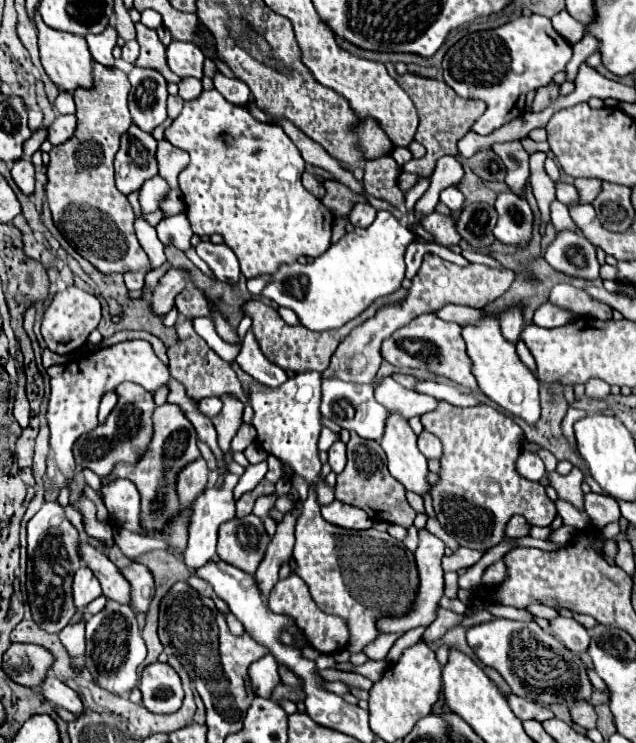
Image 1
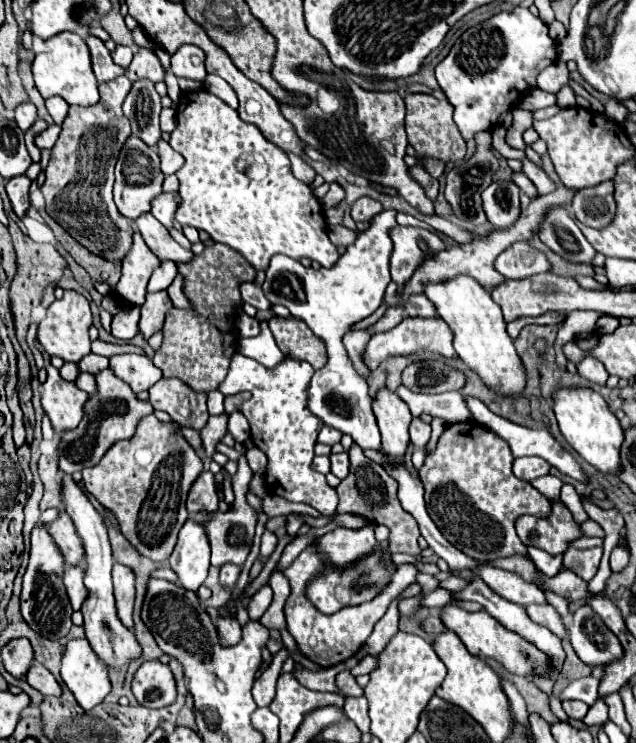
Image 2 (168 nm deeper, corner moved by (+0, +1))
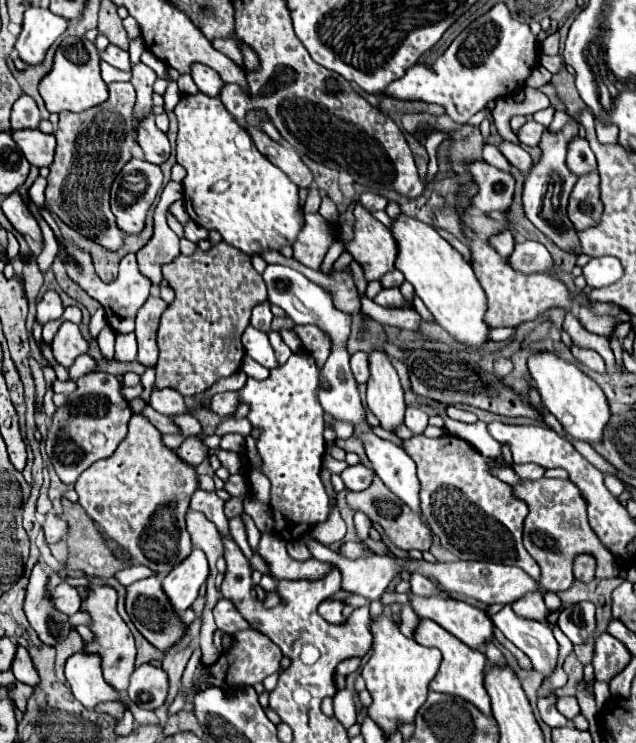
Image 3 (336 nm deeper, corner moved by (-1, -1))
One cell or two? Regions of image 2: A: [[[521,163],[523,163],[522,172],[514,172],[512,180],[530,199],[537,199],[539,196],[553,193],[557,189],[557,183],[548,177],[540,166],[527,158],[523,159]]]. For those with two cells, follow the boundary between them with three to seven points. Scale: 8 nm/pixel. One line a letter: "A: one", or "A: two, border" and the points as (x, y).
A: two, border (523, 171), (523, 174), (533, 184), (539, 195)

